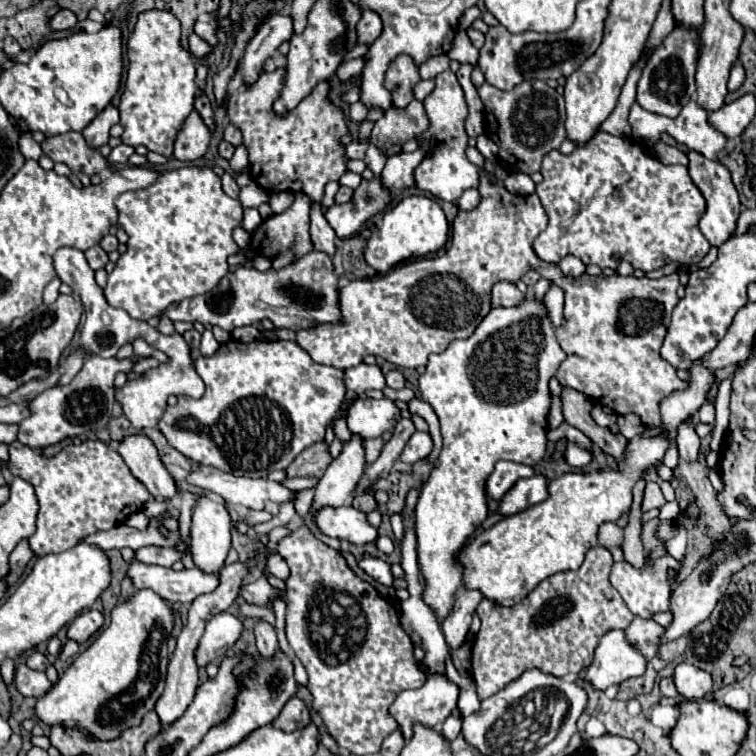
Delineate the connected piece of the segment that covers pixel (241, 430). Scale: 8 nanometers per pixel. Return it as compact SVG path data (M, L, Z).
M231 340L231 342L225 342L221 344L221 348L217 350L215 356L211 358L205 358L205 356L199 356L195 360L195 368L197 368L197 374L203 378L207 390L205 390L205 396L199 398L199 400L193 400L193 398L187 398L187 396L179 396L179 402L177 406L167 406L161 422L159 422L159 430L163 432L163 436L167 438L167 442L179 450L183 456L191 458L193 462L197 464L211 464L223 472L229 472L233 476L255 476L255 478L267 478L267 474L271 470L283 470L287 468L305 448L309 448L311 444L315 442L321 442L325 438L325 428L329 422L335 420L339 408L341 408L341 402L345 398L345 384L343 384L343 370L337 370L337 368L331 368L331 366L323 366L323 364L315 364L311 360L311 356L307 352L303 352L303 348L297 344L297 342L285 342L285 340L255 340L255 342L237 342L237 340Z

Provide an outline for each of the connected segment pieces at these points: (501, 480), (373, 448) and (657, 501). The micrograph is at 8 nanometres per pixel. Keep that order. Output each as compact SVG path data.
M501 460L501 462L497 462L491 476L485 480L485 494L487 494L487 498L499 502L505 496L505 492L509 492L515 486L515 482L519 478L529 478L533 474L535 474L533 466Z
M385 432L385 434L379 436L379 438L371 438L371 440L367 440L367 446L365 446L365 460L367 460L367 464L371 464L371 462L377 460L377 456L379 456L383 444L385 444L389 438L391 438L391 434Z
M647 484L645 498L643 498L643 512L651 510L651 508L661 508L665 504L667 504L667 500L665 500L661 488L657 488L657 484L653 484L653 488L649 488L649 484Z

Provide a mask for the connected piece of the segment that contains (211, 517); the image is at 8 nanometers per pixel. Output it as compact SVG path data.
M203 494L193 508L191 552L203 572L219 572L231 548L231 516L221 498Z

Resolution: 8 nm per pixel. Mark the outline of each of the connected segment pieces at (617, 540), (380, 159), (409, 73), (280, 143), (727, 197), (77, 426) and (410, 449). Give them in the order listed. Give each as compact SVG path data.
M605 522L599 528L599 544L603 548L613 548L613 546L621 546L623 544L623 530L613 524L613 522Z
M369 144L369 148L367 148L367 154L365 154L365 158L363 158L363 162L367 164L367 168L375 174L375 176L379 176L381 172L383 172L383 166L385 166L385 156L379 152L379 148L377 146L373 146L373 144Z
M401 54L389 64L383 86L393 92L393 106L403 110L413 100L413 88L419 82L421 82L419 66L413 62L411 56Z
M277 68L273 74L263 72L259 80L245 88L241 86L231 94L227 106L227 118L243 134L243 144L249 152L249 174L269 194L277 192L305 192L311 200L323 198L323 188L331 180L339 180L347 170L347 158L339 138L347 134L347 122L343 112L327 100L329 84L321 82L297 110L279 118L273 112L273 102L283 86L285 70Z
M689 152L689 174L695 182L695 186L701 190L705 202L707 202L707 212L703 214L699 228L703 232L703 236L707 238L707 242L715 248L719 248L723 242L727 242L737 228L737 218L741 214L741 204L739 204L739 194L731 182L731 174L729 170L715 162L715 160L707 160L705 156L699 156L697 152Z
M89 356L81 372L73 378L71 384L49 388L27 404L29 416L19 424L17 440L33 450L41 450L45 446L61 442L63 438L75 438L75 436L87 434L89 430L105 428L111 418L111 406L115 404L113 378L117 372L131 372L135 362L137 362L135 356L127 360Z
M415 432L409 438L405 450L401 452L401 460L407 464L415 464L419 460L425 460L431 454L431 450L433 450L433 440L429 432Z

